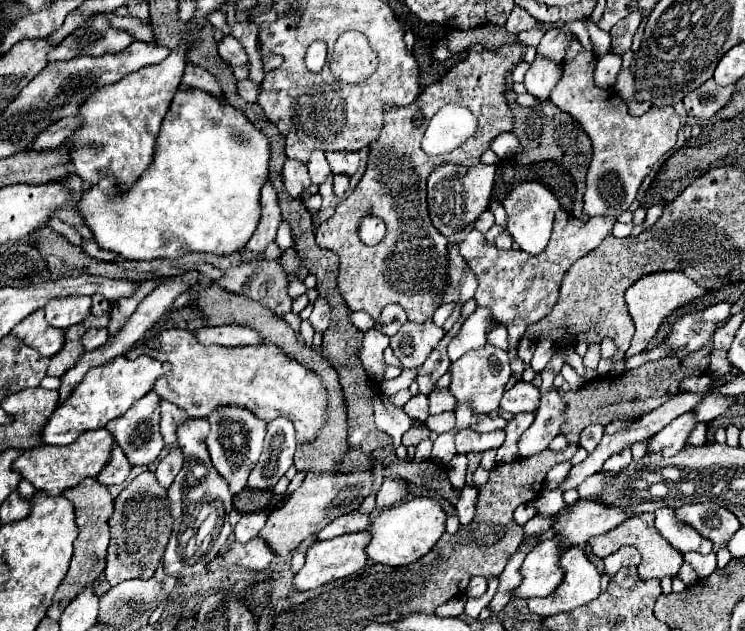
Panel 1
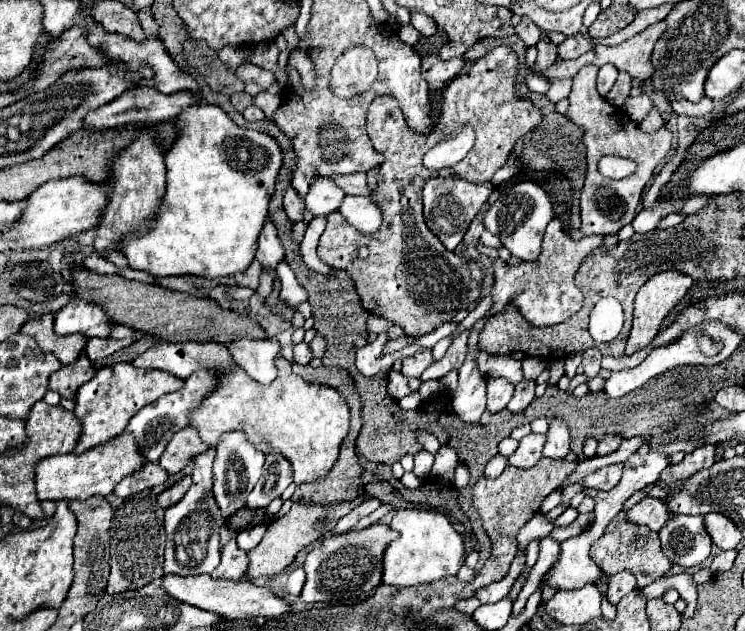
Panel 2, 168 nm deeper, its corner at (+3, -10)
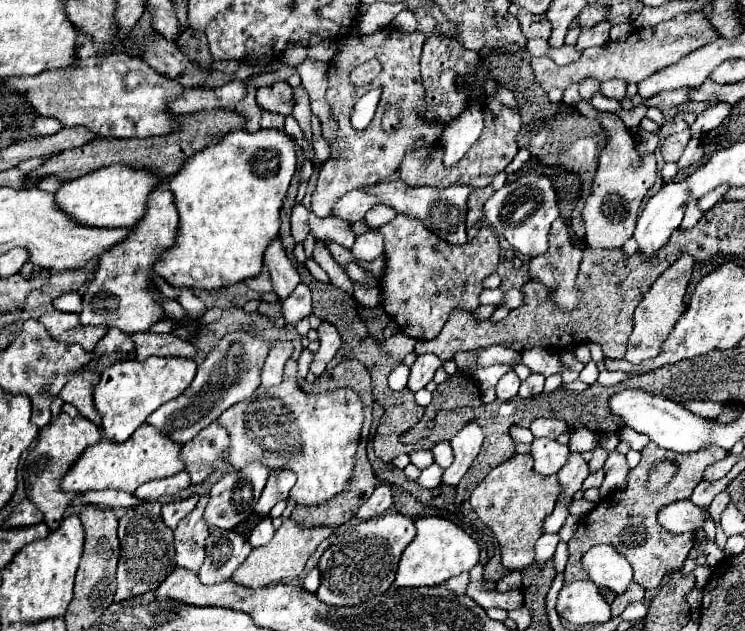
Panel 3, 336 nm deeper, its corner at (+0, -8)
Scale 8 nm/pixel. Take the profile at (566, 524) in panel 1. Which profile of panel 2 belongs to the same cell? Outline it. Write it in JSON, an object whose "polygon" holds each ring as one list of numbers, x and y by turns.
{"polygon":[[643,498,639,500,631,510,627,510,625,520,633,522,633,524,643,524,649,526,651,530,661,530,661,526,669,520,669,514,665,504,661,504,661,500,657,498]]}

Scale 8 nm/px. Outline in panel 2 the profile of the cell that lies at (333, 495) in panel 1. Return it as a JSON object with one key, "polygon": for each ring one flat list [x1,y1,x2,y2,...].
{"polygon":[[357,496,355,500,349,502,335,502,331,506,323,506,323,504,301,504,301,502,293,502,291,510,279,518,273,520,267,526,267,532,263,536,263,540,249,550,249,572,247,578,259,578,259,576,275,576,281,570,285,570,297,556,299,550,303,550,305,546,313,544,315,540,319,540,321,536,325,536,327,532,331,532,337,524,339,518,343,518,345,514,349,514,353,508,357,508,361,502,365,500,365,496]]}

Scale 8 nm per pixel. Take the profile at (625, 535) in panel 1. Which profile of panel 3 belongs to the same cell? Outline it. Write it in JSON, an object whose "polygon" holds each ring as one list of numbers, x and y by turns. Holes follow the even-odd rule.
{"polygon":[[648,444,644,450,642,450,642,460,640,464,628,472,628,480,626,480,626,488,624,490,616,490,612,494,608,494,606,498,602,498,598,502,598,506,580,520,578,524,578,530,576,534,572,536,572,540,568,542,568,548,570,548,570,558,568,558,568,564,566,564,566,570,564,570,564,585,571,583,574,577,574,581,588,580,587,574,582,570,581,559,586,550,590,550,592,546,596,544,612,544,634,568,634,580,644,588,644,590,652,590,652,588,658,588,664,574,672,572,672,570,678,570,690,548,694,546,694,538,696,534,694,532,686,532,686,534,672,534,668,532,666,528,660,526,658,522,658,510,672,504,672,502,678,502,682,496,688,500,694,492,694,488,698,486,698,482,702,480,704,476,704,470,712,464,716,464,718,460,726,458,726,450,720,450,720,446,710,446,710,448,702,448,698,452,692,452,692,454,674,454,674,452,668,452,656,444],[662,458,674,458,674,462,678,464,678,474,674,476,674,480,666,486,664,492,658,492,658,494,650,494,646,490,646,476,652,468,652,464,656,460,662,460]]}

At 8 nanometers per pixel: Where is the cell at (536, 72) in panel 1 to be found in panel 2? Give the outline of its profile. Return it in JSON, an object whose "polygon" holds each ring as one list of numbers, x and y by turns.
{"polygon":[[541,38,539,40,539,44,537,44,537,60,535,60,535,64,531,66,531,74,535,74,535,76,545,76,543,72,551,66,551,64,555,64,555,60,557,60,557,46,555,44,551,44,547,38]]}

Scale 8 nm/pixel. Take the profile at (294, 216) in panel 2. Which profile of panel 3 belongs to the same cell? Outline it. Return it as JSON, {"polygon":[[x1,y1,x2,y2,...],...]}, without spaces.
{"polygon":[[296,204,292,208,290,220,292,220,292,238,294,238,296,244,302,244,306,240,308,232,310,232,310,228,308,228,308,216,310,216,310,212,304,206]]}

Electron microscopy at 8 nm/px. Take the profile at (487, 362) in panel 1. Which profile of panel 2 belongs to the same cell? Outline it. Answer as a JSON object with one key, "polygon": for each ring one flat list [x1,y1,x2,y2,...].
{"polygon":[[489,378,487,380,487,410,489,412,503,410,513,396,513,388,515,386,505,378]]}

